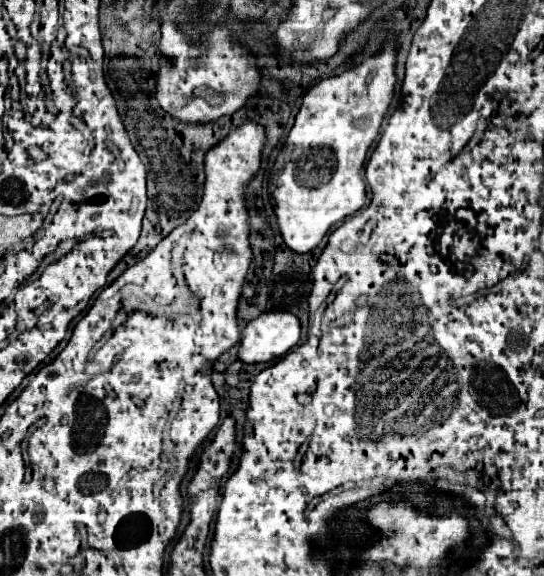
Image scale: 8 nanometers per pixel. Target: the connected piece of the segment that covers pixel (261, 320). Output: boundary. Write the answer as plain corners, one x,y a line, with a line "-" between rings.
289,311
261,313
241,333
239,359
245,363
267,363
287,355
301,339
301,323

